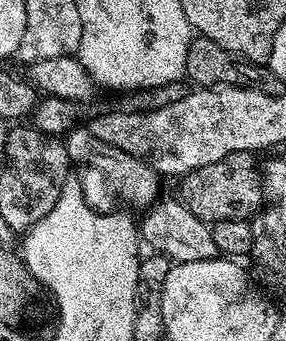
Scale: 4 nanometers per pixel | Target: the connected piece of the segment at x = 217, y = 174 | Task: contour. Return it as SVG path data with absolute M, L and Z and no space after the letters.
M251 151L232 152L224 156L224 160L216 160L216 164L204 164L204 168L196 168L181 179L181 201L200 221L207 224L224 220L253 219L264 206L264 177Z

